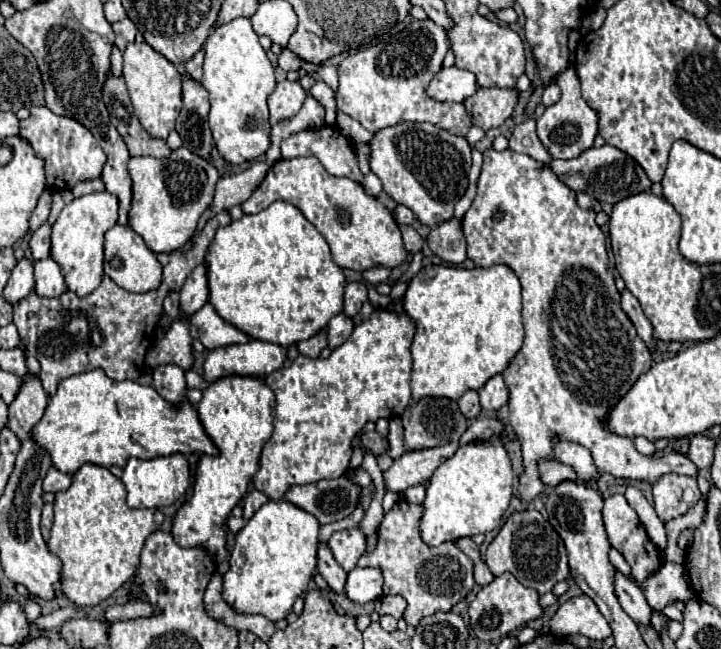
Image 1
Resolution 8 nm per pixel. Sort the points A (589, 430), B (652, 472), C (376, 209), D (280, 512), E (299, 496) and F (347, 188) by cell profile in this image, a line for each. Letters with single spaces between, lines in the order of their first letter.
A B
C F
D
E

